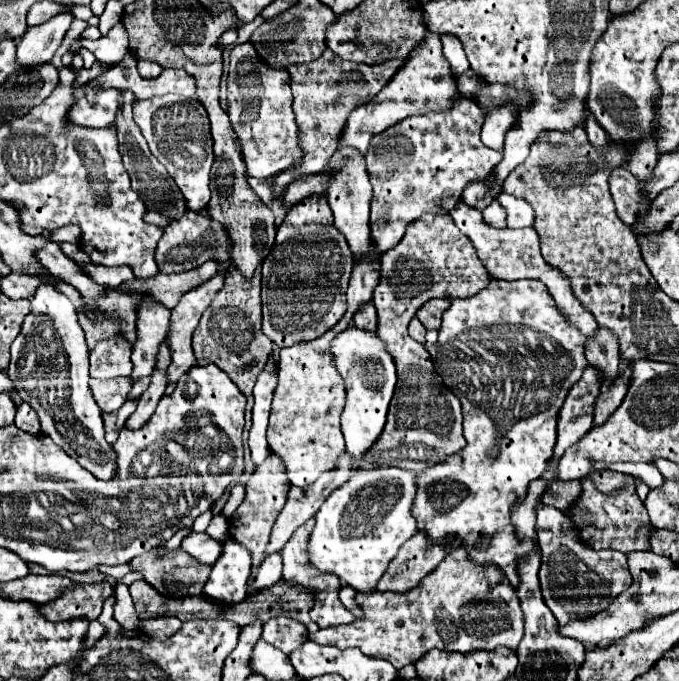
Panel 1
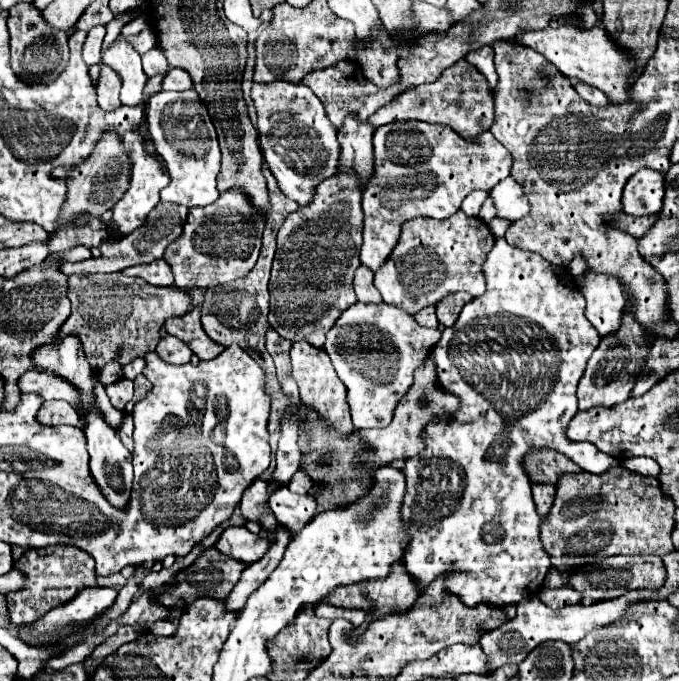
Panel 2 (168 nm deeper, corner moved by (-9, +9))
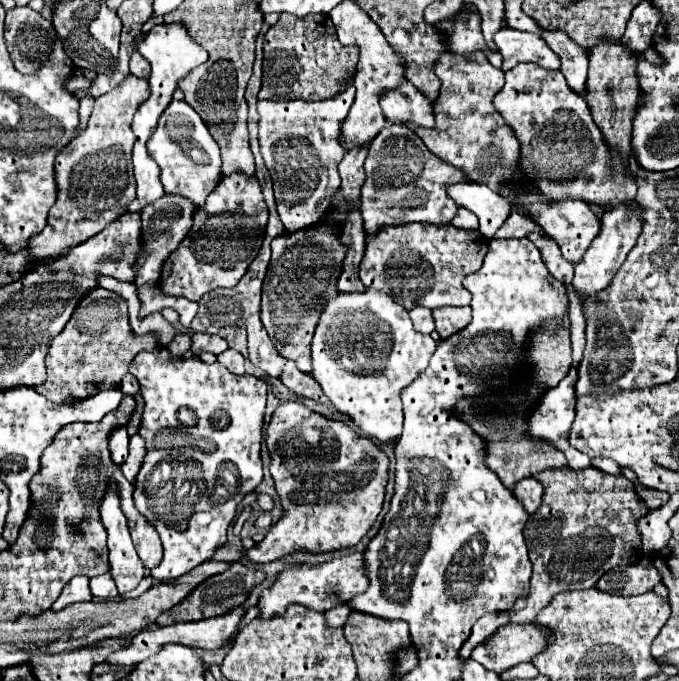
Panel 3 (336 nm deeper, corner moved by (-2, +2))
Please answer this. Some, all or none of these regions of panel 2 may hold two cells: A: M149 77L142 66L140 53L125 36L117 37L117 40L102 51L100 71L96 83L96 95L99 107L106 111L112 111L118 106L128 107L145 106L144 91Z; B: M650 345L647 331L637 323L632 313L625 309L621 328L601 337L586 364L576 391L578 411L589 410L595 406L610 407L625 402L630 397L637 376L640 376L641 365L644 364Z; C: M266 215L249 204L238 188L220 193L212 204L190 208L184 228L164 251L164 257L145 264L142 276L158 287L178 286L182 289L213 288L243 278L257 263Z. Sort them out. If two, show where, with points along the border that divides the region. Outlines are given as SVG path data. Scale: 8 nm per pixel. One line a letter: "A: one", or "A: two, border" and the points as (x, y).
A: two, border (101, 63), (106, 63), (120, 78), (119, 99), (122, 104)
B: one
C: two, border (164, 257), (165, 262), (172, 271), (174, 284)

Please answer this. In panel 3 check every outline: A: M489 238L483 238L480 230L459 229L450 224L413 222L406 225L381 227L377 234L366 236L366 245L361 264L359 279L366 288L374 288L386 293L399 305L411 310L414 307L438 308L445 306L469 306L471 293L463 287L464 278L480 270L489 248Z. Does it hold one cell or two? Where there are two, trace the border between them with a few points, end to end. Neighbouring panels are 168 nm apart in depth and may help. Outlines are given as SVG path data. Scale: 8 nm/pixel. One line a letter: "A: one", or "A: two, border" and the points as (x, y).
A: one

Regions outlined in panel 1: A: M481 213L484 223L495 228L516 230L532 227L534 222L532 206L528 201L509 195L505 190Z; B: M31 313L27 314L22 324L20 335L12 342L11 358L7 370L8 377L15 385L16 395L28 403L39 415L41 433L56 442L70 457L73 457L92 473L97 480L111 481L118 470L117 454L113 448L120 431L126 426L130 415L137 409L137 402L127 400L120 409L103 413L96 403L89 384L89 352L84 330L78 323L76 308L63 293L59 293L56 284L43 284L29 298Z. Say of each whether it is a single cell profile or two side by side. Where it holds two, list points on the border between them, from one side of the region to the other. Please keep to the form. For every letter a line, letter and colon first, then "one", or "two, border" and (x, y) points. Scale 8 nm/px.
A: two, border (497, 200), (505, 210), (507, 226)
B: two, border (103, 413), (101, 418), (104, 427), (104, 437), (112, 446)

